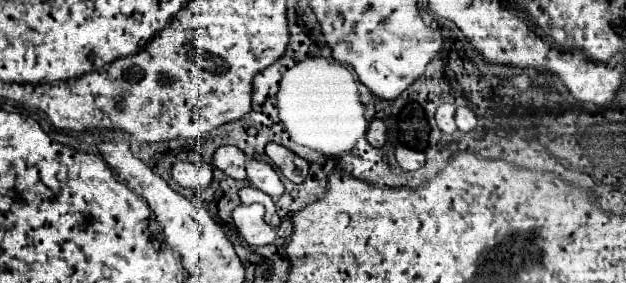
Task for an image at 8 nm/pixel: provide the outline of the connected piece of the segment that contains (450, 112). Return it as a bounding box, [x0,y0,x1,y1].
[435,104,457,134]

